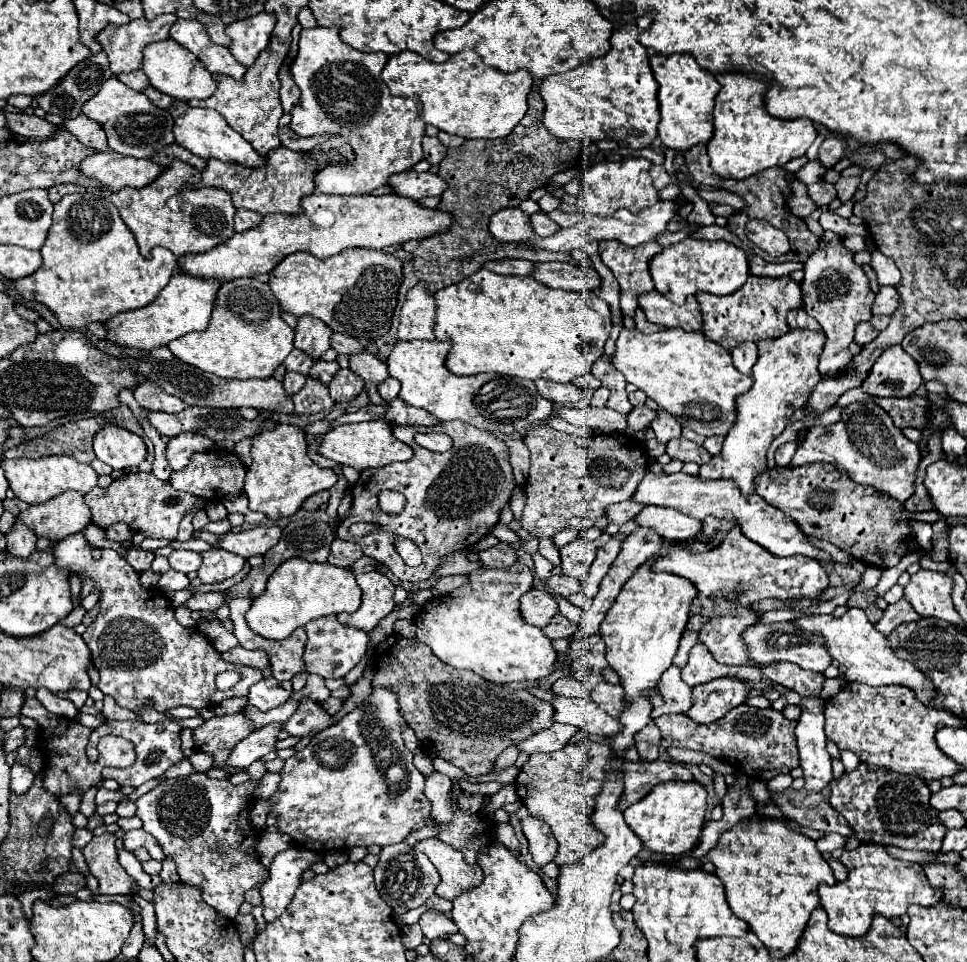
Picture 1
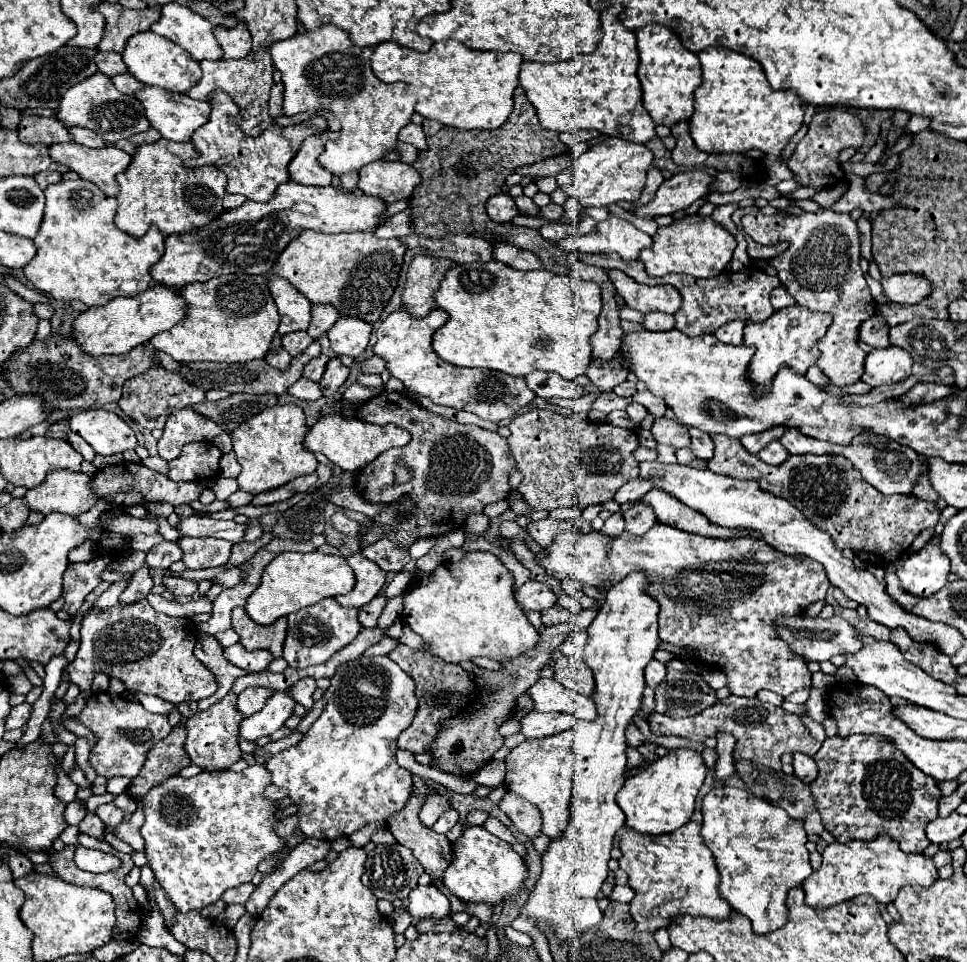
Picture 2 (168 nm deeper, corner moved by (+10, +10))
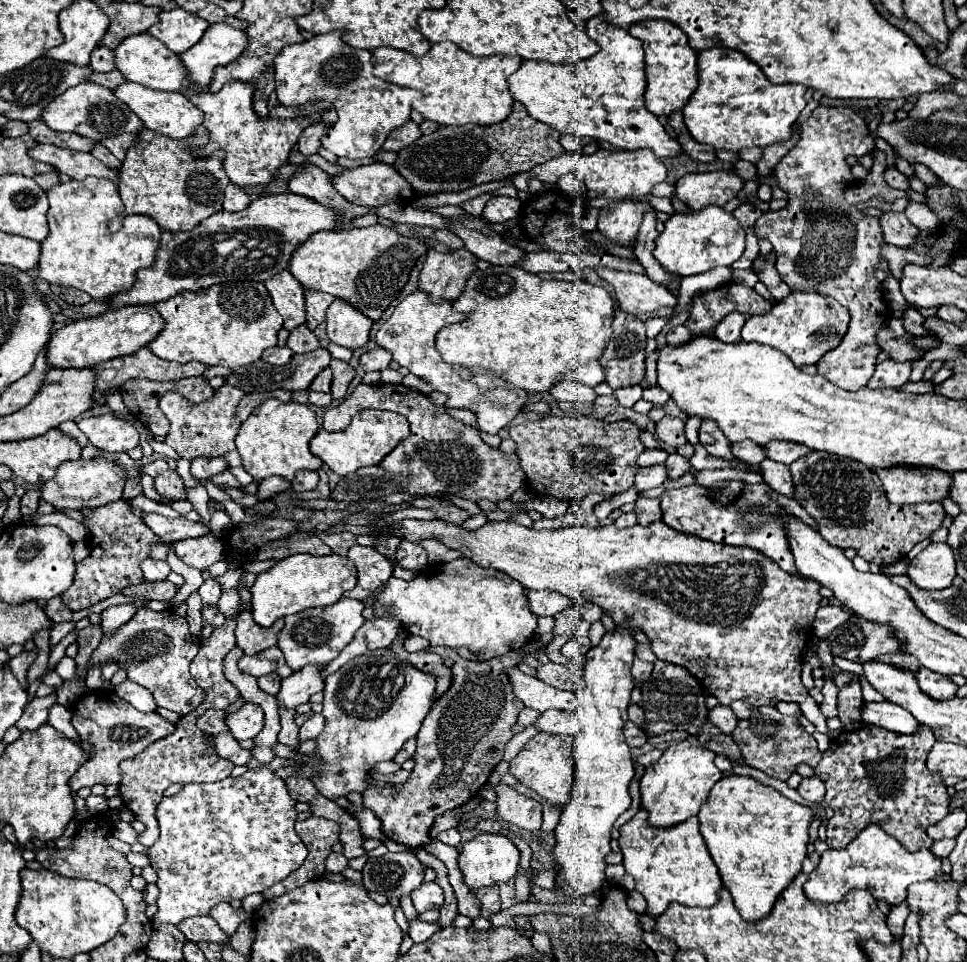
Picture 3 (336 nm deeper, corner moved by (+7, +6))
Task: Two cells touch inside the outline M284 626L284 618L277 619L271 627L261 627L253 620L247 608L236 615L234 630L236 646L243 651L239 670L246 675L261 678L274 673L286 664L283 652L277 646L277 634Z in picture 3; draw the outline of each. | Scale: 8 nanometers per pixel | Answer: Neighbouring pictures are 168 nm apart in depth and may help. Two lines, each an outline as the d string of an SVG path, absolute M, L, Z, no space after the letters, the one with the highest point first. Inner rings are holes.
M247 608L236 615L234 630L236 646L245 655L256 655L260 651L277 646L277 634L284 626L284 618L277 619L271 627L261 627L253 620L252 613Z
M279 646L269 647L256 655L243 654L238 662L239 670L256 678L274 673L284 664L286 664L285 658Z

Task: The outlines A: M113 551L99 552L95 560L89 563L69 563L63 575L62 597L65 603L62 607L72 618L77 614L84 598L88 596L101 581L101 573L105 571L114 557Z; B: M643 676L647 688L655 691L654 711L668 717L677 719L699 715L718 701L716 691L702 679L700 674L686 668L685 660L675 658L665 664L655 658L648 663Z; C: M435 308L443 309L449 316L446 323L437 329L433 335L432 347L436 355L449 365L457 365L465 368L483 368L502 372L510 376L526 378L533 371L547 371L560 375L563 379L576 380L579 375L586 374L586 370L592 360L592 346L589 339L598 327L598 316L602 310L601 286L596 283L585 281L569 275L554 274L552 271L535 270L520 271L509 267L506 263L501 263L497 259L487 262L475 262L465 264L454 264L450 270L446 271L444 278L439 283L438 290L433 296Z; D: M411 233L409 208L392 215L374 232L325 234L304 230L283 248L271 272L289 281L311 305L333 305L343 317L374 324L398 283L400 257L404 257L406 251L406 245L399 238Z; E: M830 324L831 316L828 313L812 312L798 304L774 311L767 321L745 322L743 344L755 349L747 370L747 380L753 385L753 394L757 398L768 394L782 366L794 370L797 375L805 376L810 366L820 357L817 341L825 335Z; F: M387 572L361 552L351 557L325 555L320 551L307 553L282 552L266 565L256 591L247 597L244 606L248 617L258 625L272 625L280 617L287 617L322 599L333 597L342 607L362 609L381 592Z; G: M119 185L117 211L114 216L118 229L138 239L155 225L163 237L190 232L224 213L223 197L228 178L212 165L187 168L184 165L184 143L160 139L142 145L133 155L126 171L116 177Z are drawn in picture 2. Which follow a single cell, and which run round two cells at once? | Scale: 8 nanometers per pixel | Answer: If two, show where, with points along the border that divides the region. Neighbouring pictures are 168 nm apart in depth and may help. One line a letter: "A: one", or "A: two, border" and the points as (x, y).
A: one
B: two, border (665, 664), (665, 675), (655, 690)
C: one
D: two, border (374, 232), (373, 234), (377, 237), (398, 238)
E: one
F: two, border (347, 558), (347, 564), (353, 572), (354, 583), (349, 591), (339, 594), (335, 598)
G: one

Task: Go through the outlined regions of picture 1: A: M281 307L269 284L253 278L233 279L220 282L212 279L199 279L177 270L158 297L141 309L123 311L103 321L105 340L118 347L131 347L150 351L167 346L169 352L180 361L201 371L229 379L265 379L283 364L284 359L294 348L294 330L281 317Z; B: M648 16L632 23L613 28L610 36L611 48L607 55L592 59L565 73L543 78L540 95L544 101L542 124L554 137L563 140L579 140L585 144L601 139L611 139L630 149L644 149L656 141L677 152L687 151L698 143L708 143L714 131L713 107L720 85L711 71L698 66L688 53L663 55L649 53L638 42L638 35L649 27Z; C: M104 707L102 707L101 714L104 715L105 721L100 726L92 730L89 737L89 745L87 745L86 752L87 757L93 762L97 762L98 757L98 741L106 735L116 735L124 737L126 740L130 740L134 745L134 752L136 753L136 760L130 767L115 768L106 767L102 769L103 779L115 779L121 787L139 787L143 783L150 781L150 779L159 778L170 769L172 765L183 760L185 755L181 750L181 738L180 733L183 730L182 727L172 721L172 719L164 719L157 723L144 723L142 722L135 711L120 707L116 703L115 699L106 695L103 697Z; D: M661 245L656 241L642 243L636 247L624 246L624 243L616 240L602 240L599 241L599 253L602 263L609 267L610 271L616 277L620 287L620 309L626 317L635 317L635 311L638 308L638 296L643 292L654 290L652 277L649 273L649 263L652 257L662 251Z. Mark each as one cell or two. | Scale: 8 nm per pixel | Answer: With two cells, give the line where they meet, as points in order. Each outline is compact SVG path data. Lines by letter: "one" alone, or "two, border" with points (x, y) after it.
A: two, border (222, 282), (215, 293), (206, 328), (187, 332), (178, 338), (174, 338), (167, 346)
B: two, border (650, 53), (648, 59), (656, 82), (660, 116), (656, 129), (658, 140)
C: two, border (139, 719), (122, 720), (106, 720)
D: one

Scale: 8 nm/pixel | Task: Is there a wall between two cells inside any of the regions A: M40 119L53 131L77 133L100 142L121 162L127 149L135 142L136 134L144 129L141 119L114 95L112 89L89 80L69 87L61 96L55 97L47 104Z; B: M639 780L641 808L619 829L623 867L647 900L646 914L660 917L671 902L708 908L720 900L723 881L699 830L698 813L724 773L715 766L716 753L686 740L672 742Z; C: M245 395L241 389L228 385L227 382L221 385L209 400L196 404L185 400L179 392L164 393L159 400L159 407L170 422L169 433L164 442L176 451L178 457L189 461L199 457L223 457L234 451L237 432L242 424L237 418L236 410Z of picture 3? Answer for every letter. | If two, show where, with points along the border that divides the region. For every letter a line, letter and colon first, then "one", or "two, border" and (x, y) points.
A: two, border (135, 134), (120, 132), (116, 135), (106, 136), (100, 142)
B: two, border (641, 807), (647, 813), (647, 821), (661, 827), (671, 826), (693, 815), (696, 816)
C: one

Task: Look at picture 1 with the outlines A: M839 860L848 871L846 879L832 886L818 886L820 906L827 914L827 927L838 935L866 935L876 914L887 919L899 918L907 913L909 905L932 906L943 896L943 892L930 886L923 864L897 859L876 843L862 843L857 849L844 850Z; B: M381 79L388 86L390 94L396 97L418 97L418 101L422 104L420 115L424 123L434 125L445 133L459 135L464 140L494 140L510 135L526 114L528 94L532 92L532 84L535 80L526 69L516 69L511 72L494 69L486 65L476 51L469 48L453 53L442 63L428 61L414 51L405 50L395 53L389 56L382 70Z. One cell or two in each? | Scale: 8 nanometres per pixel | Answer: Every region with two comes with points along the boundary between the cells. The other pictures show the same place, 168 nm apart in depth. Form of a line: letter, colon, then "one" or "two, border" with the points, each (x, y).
A: one
B: one

